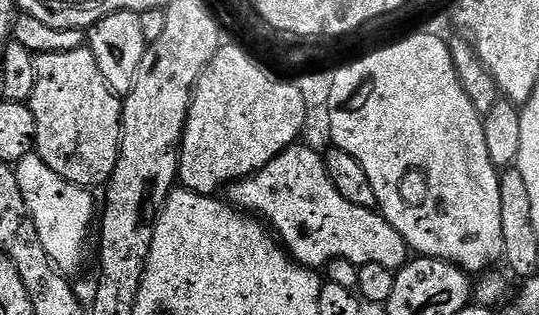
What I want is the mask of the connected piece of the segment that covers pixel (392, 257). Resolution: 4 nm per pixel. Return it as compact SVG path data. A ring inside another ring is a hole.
M296 143L277 155L255 176L234 182L229 189L230 204L262 218L293 260L309 269L322 270L336 259L358 266L381 263L381 267L402 269L409 260L405 239L382 213L357 207L337 195L337 187L333 187L323 162L324 154L303 144Z

